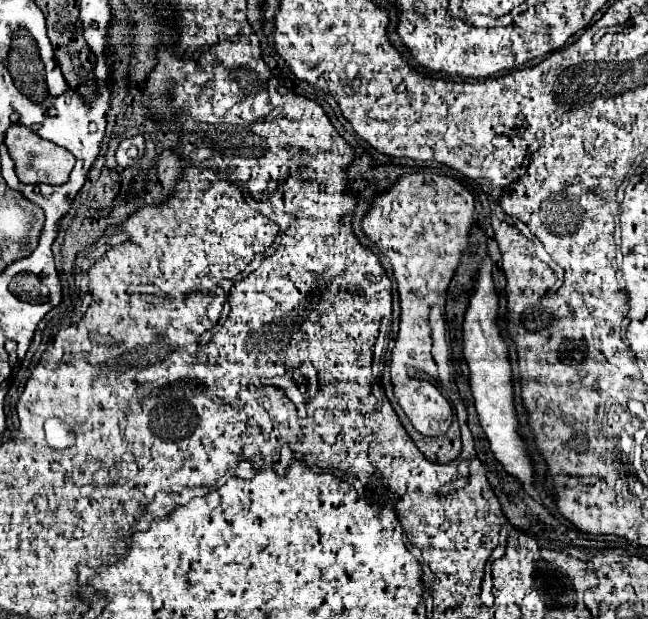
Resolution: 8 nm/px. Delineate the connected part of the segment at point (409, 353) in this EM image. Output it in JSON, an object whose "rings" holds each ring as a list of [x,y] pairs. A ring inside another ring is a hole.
{"rings":[[[414,173],[408,177],[402,177],[396,185],[392,185],[388,191],[376,197],[372,209],[364,217],[364,231],[366,235],[376,241],[378,249],[392,261],[396,283],[398,283],[398,293],[400,293],[400,331],[398,339],[392,350],[390,360],[390,372],[392,381],[392,371],[400,373],[400,367],[416,367],[430,377],[436,377],[436,363],[430,355],[432,347],[432,337],[430,337],[430,307],[438,305],[444,307],[446,301],[446,289],[448,283],[460,263],[462,251],[468,247],[468,231],[472,225],[472,213],[474,213],[474,199],[472,193],[456,179],[446,177],[446,175],[434,175],[434,173]]]}

